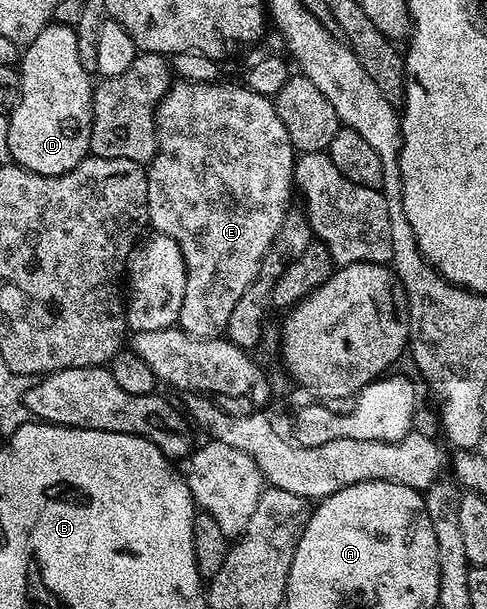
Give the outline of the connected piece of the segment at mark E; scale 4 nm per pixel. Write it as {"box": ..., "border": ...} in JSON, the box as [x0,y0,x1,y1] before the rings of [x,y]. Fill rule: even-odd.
{"box":[146,82,297,339],"border":[[[172,82],[170,88],[163,95],[163,100],[155,111],[155,141],[157,150],[155,156],[146,168],[147,172],[147,218],[150,226],[156,232],[168,235],[173,241],[179,243],[180,251],[184,255],[184,265],[187,267],[187,280],[185,281],[185,295],[181,304],[178,328],[186,335],[195,339],[216,338],[226,328],[233,305],[237,304],[245,289],[253,284],[261,269],[262,259],[270,248],[271,242],[281,229],[283,217],[289,210],[287,198],[293,195],[293,170],[297,152],[290,141],[289,133],[281,118],[277,115],[274,102],[261,93],[253,93],[246,85],[239,87],[235,83],[179,83]]]}

